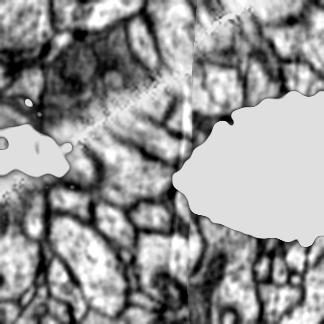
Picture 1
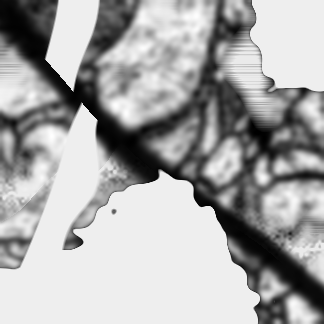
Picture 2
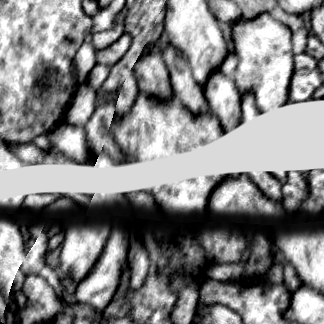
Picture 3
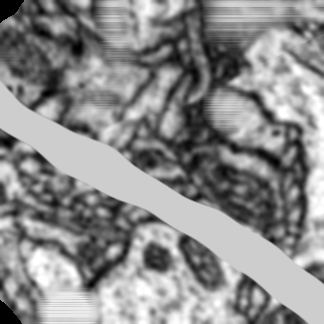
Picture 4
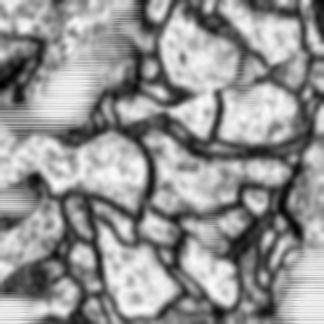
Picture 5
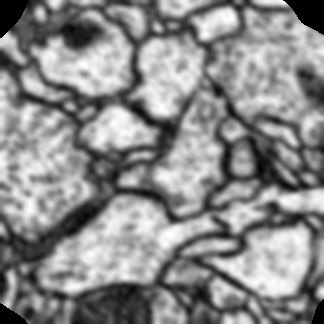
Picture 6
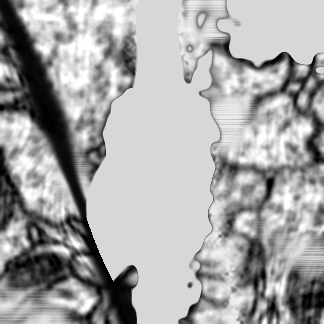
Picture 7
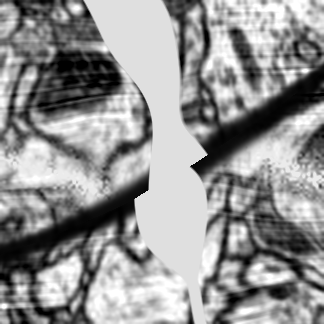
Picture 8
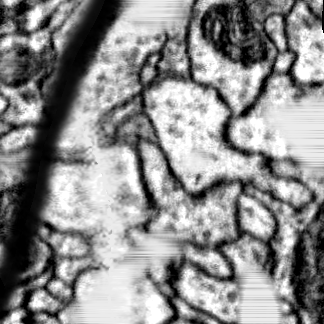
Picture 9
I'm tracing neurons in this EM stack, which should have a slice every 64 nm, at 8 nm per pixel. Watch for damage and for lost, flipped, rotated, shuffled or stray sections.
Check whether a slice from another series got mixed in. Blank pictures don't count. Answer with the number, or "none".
4

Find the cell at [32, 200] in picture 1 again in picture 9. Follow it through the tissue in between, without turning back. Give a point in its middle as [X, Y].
[67, 246]

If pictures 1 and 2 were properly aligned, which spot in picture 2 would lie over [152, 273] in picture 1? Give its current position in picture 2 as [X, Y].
[42, 132]

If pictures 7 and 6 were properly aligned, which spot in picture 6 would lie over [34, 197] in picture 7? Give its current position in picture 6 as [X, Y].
[146, 270]

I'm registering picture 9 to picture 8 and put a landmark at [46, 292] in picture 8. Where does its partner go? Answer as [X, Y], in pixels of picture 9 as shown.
[216, 299]

